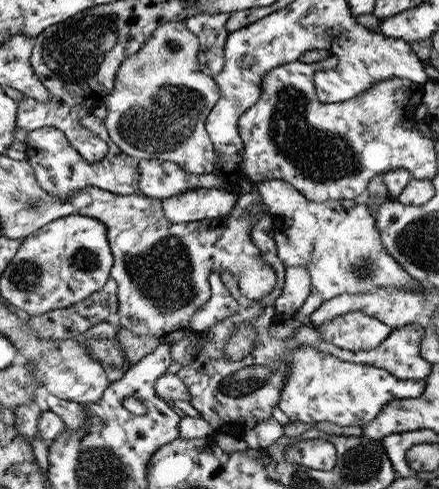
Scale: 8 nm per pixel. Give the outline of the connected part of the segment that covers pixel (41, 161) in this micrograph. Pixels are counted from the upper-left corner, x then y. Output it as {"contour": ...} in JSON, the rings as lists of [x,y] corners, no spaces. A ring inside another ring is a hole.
{"contour":[[[92,114],[89,117],[84,117],[81,125],[97,134],[104,142],[108,142],[109,149],[103,159],[96,162],[87,161],[65,137],[64,130],[49,126],[28,132],[26,160],[36,171],[37,182],[39,182],[41,189],[44,189],[49,195],[53,194],[61,199],[66,199],[72,193],[89,187],[98,187],[121,195],[139,193],[139,161],[135,157],[126,154],[120,149],[120,146],[111,141],[104,122]]]}

